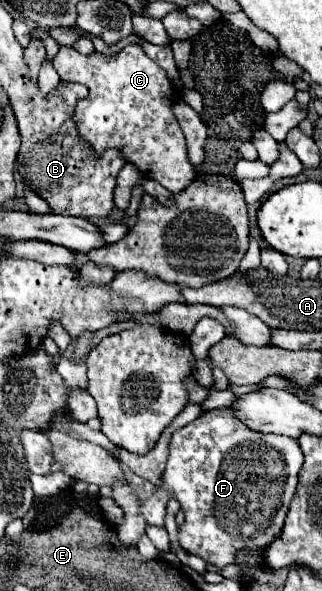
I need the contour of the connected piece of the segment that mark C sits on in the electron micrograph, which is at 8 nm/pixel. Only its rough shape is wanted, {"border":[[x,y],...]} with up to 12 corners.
{"border":[[141,44],[115,58],[61,46],[71,114],[97,156],[115,148],[181,192],[196,173],[177,92]]}

